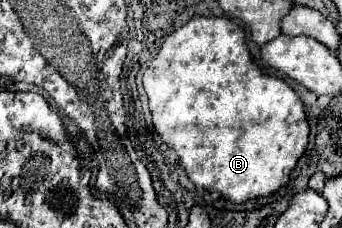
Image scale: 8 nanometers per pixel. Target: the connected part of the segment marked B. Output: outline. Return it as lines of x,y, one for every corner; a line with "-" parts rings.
194,16
190,22
164,38
164,44
142,76
148,94
154,128
176,154
188,178
218,192
222,198
242,204
268,196
284,188
290,174
308,146
308,120
296,92
282,80
266,76
250,58
244,42
244,30
230,18

